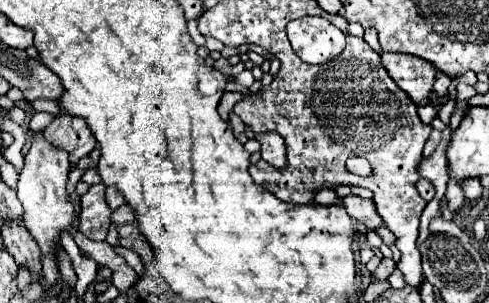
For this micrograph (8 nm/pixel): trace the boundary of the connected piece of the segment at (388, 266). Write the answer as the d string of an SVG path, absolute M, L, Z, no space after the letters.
M383 259L381 265L377 267L377 271L371 273L371 277L373 277L373 279L387 279L387 277L393 273L395 267L397 267L397 265L395 265L393 259Z

